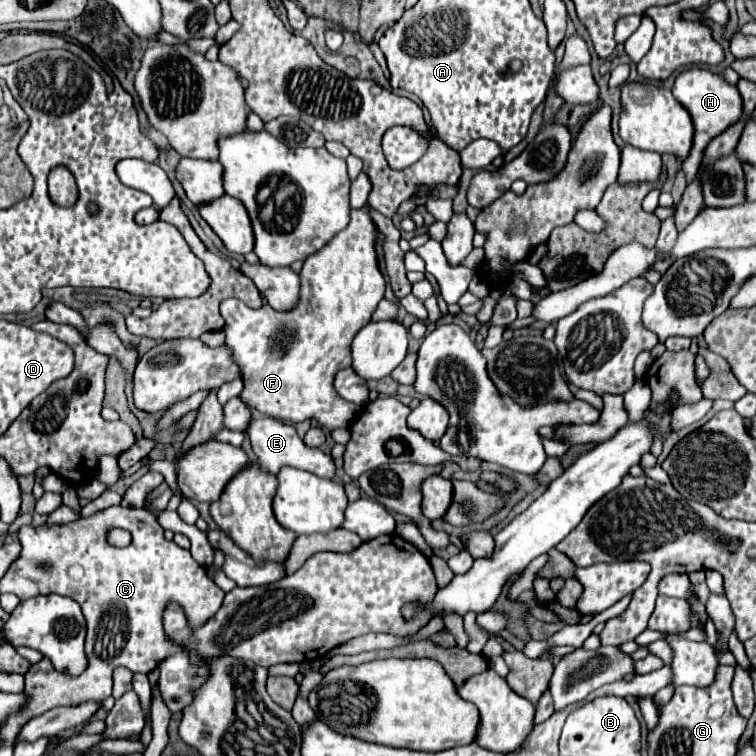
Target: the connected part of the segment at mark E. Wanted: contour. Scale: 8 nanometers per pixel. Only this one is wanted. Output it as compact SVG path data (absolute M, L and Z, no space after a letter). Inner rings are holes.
M258 417L258 419L250 421L246 433L250 437L252 451L258 455L258 463L262 465L262 469L266 469L266 471L270 471L274 475L280 471L280 467L290 465L290 467L310 471L310 473L314 473L318 477L326 477L326 479L334 477L334 461L332 461L332 457L324 455L320 449L306 447L292 425L288 425L288 423L280 421L280 419L272 419L272 417Z

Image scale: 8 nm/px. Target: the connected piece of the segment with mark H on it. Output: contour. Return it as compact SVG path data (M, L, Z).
M688 69L682 71L672 87L672 95L688 109L692 123L694 123L694 141L692 141L692 149L688 159L682 163L682 171L686 173L686 185L690 185L690 181L694 181L694 173L702 161L702 153L706 149L706 145L720 135L726 127L730 127L732 123L736 123L742 117L742 97L736 89L736 85L730 85L724 81L724 77L708 71L708 69Z

